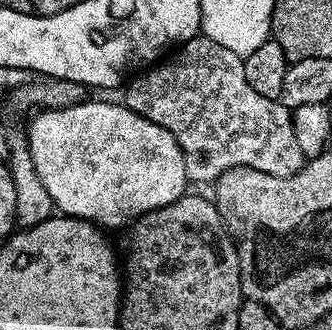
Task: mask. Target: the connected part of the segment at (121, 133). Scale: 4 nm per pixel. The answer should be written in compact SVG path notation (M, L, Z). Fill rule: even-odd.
M87 99L80 105L44 109L33 116L28 140L34 174L40 183L44 183L48 195L52 195L54 208L59 214L78 217L81 221L93 221L107 230L118 229L180 199L187 192L186 168L176 139L163 125L139 117L125 104L113 105L110 101Z

